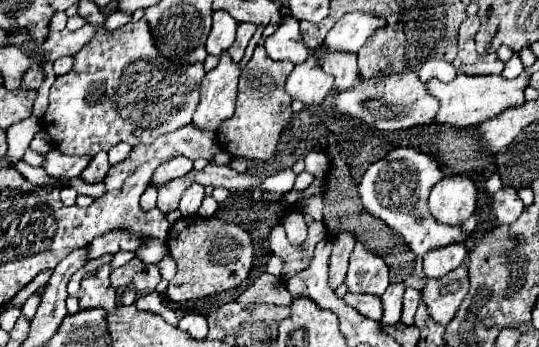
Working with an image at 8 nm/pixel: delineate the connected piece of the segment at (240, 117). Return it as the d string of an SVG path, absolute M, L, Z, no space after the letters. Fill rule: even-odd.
M263 46L255 48L251 62L245 66L239 78L235 114L231 120L225 120L217 132L217 140L223 150L235 158L245 156L251 160L269 160L275 154L279 136L291 120L291 96L285 92L285 80L291 70L293 62L275 62L267 56Z

